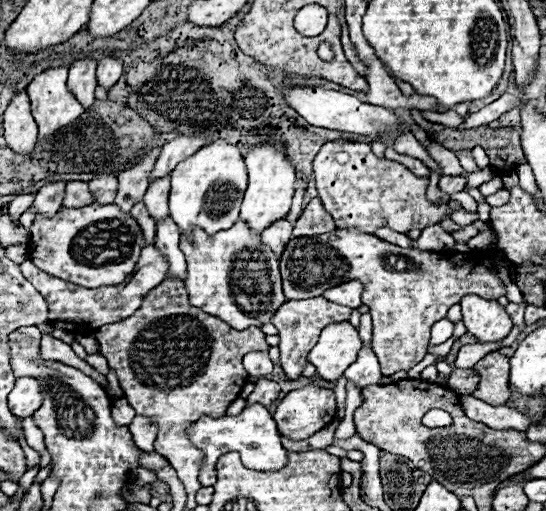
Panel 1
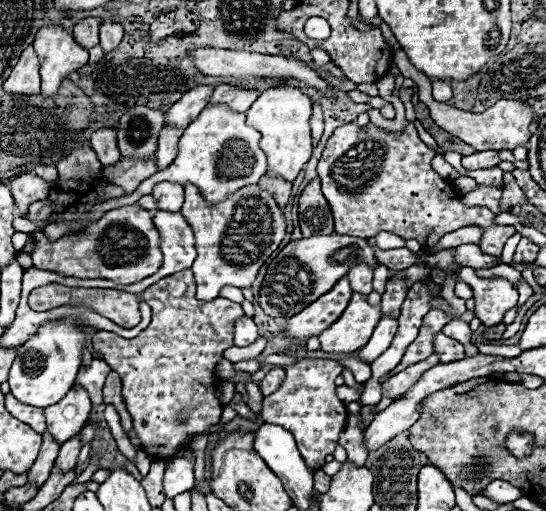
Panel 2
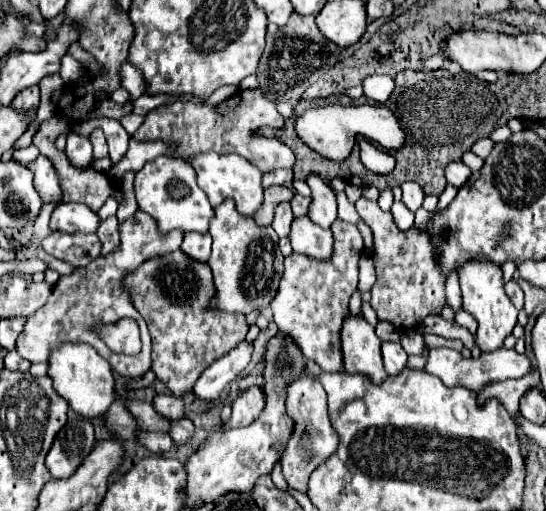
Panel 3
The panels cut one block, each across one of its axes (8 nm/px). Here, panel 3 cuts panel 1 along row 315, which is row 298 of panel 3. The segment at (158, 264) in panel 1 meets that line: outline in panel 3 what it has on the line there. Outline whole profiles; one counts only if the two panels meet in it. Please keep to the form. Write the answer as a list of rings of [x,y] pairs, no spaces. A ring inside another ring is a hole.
[[[140,210],[134,216],[120,222],[118,230],[120,230],[120,246],[116,250],[92,260],[88,266],[78,266],[68,276],[60,276],[52,288],[52,294],[50,294],[46,306],[40,308],[36,314],[32,314],[26,320],[26,326],[16,340],[16,350],[22,358],[26,358],[30,362],[48,362],[50,350],[58,350],[64,342],[86,342],[86,344],[92,344],[112,364],[112,368],[124,378],[142,378],[152,368],[150,334],[148,334],[144,318],[140,316],[136,306],[132,306],[132,294],[130,294],[130,290],[126,290],[124,278],[128,278],[128,274],[134,274],[142,262],[170,254],[172,250],[180,248],[184,234],[182,232],[170,232],[166,236],[160,234],[156,228],[156,222]],[[120,318],[134,318],[140,326],[142,352],[138,356],[114,354],[90,330],[92,324],[116,322]]]

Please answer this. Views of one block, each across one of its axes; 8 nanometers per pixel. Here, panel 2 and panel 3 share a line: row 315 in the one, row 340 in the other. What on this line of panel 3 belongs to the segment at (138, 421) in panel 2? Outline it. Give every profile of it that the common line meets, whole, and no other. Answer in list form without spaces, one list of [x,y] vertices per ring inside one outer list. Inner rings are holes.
[[[180,250],[146,260],[126,278],[126,286],[134,290],[134,306],[146,320],[152,336],[152,372],[176,396],[190,392],[198,376],[216,362],[216,358],[228,354],[236,342],[242,342],[248,332],[244,314],[208,310],[208,298],[212,298],[212,272],[206,264],[190,260]]]

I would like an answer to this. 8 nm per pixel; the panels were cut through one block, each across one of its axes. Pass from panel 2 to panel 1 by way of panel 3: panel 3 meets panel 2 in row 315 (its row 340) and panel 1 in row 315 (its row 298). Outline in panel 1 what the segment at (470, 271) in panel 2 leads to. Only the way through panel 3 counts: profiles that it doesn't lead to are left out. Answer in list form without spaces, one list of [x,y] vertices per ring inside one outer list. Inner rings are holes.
[[[466,294],[460,300],[460,306],[462,306],[462,320],[468,332],[478,338],[478,342],[502,340],[514,326],[504,306],[500,306],[496,300]]]

